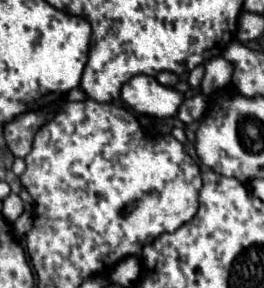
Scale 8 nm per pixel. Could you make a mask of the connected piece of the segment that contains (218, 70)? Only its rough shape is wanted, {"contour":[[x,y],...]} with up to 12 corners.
{"contour":[[210,59],[200,91],[216,93],[230,83],[234,65]]}

